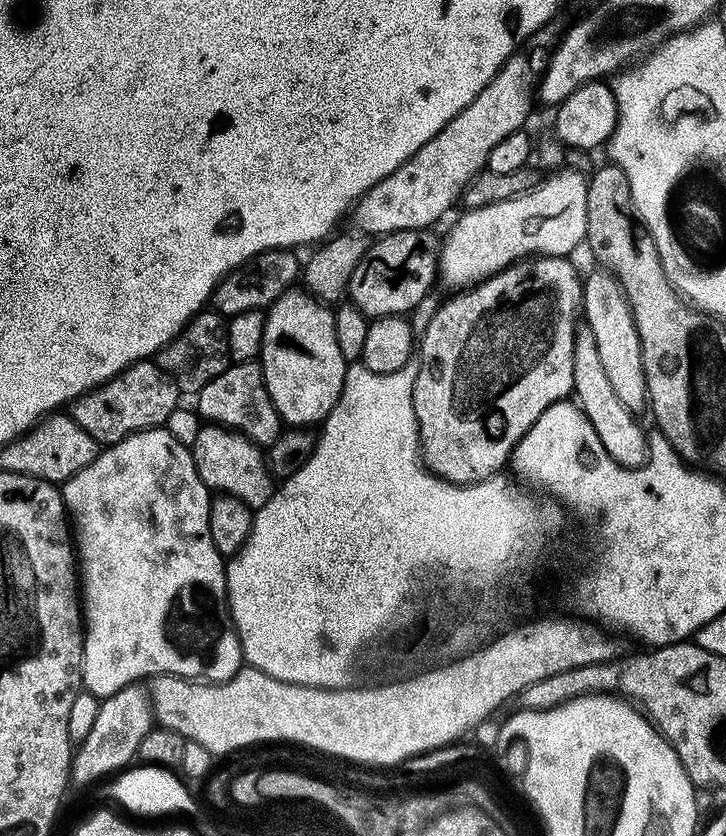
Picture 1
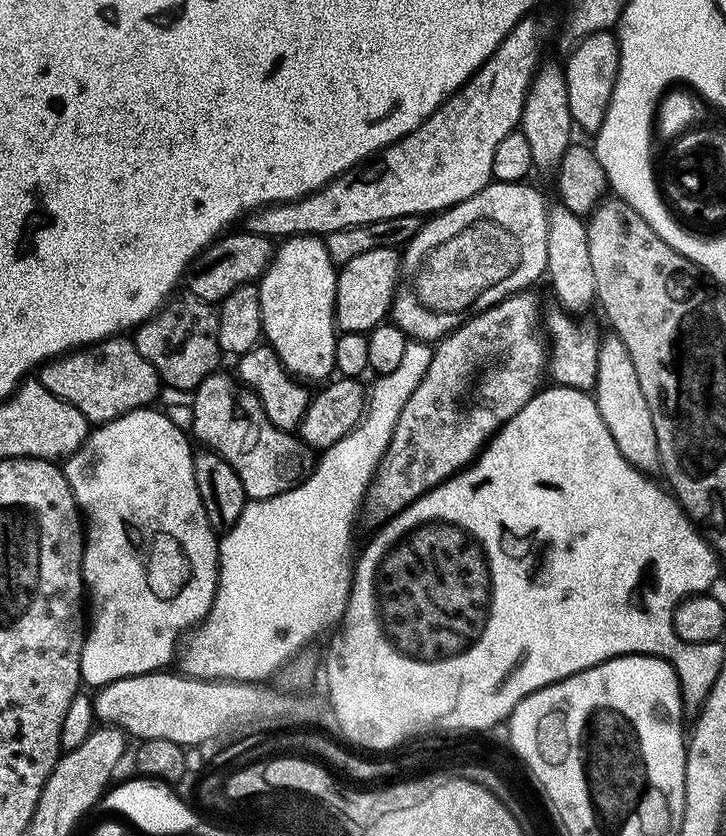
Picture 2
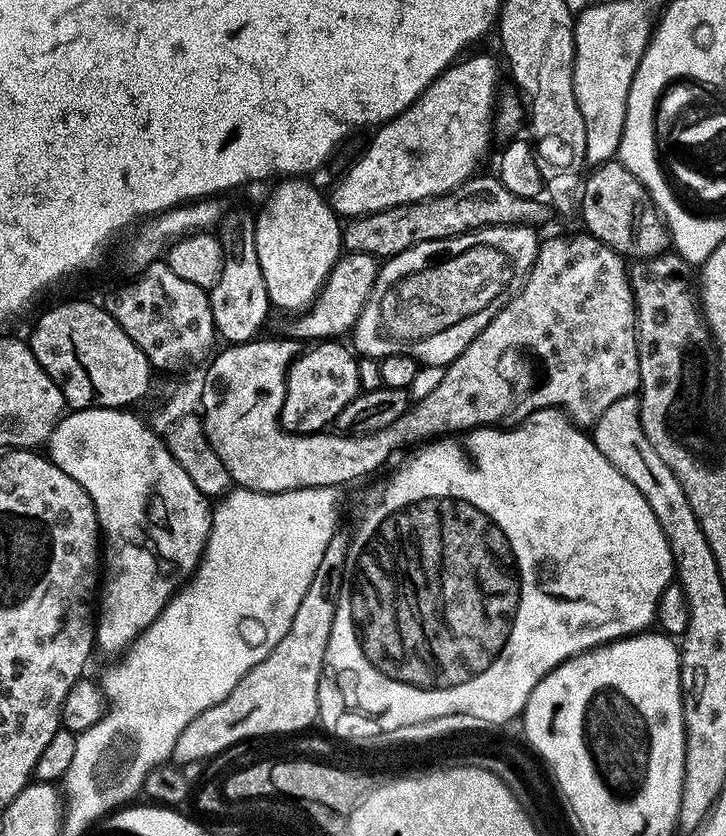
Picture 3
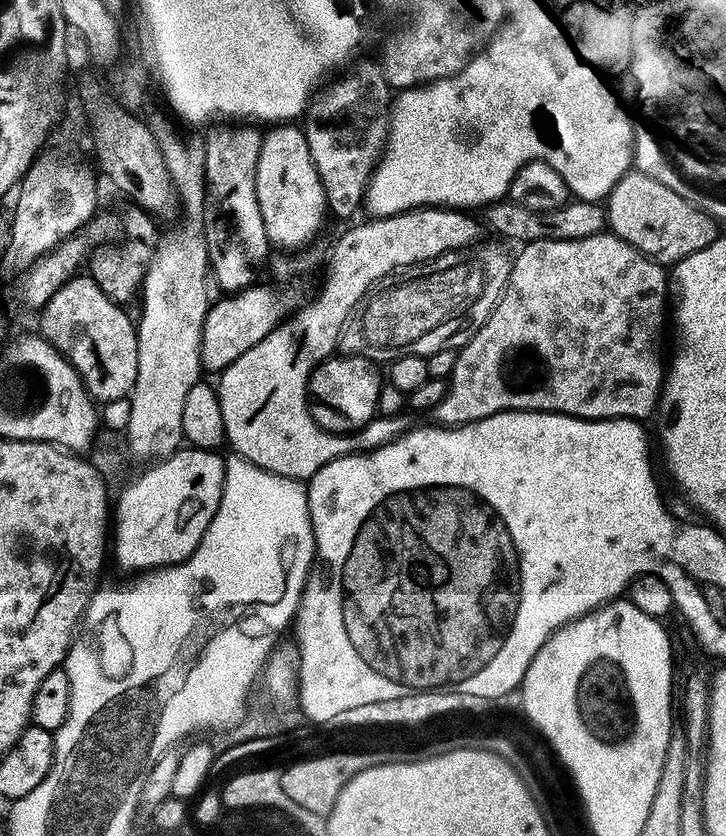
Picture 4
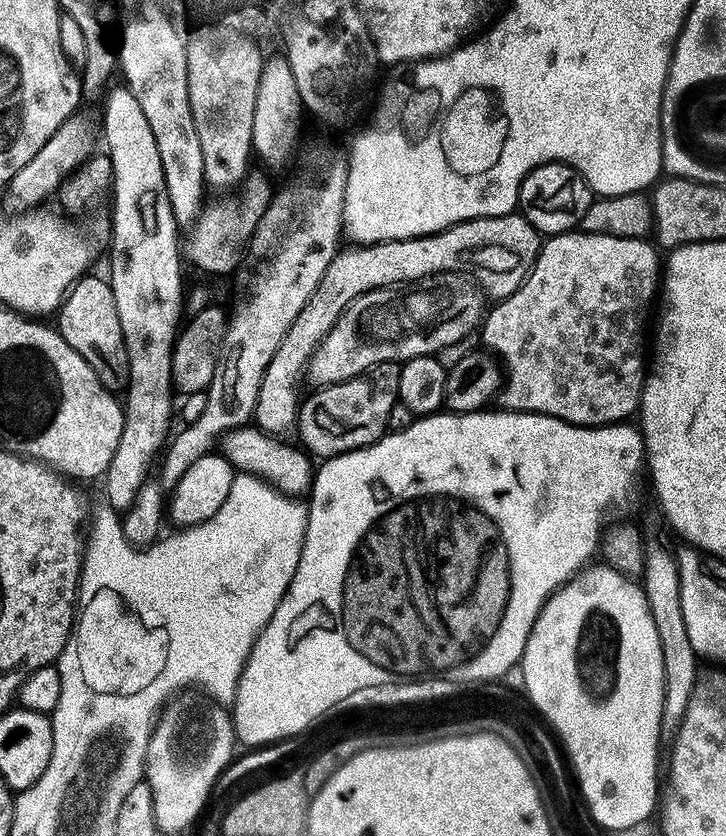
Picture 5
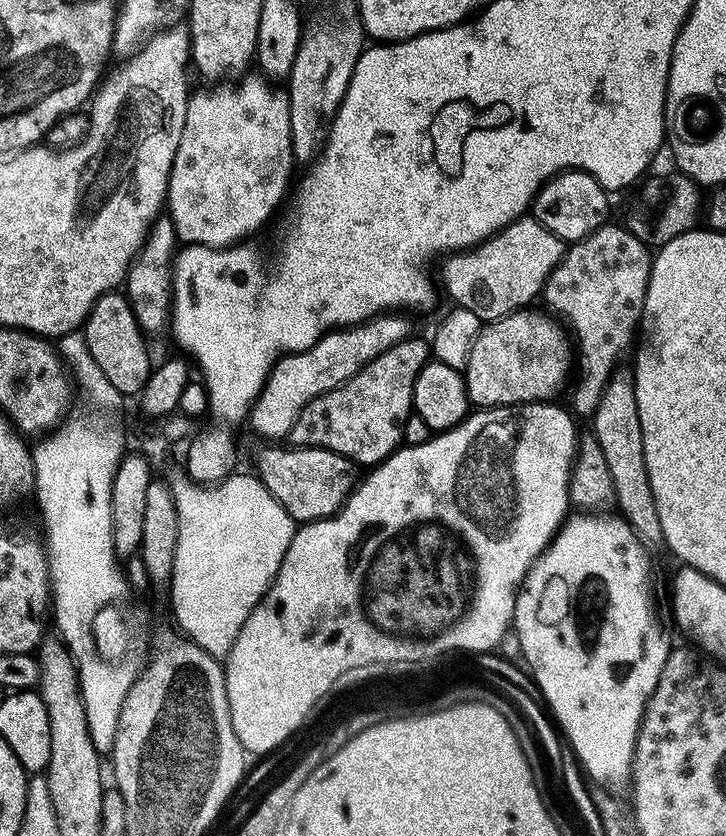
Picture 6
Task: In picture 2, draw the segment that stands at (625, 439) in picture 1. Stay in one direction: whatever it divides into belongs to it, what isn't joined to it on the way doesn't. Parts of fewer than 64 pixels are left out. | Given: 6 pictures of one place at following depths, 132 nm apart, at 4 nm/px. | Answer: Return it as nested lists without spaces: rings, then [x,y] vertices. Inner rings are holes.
[[[553,205],[548,211],[547,277],[550,278],[557,304],[570,314],[584,309],[596,297],[594,270],[590,261],[588,229],[585,221],[566,206]]]

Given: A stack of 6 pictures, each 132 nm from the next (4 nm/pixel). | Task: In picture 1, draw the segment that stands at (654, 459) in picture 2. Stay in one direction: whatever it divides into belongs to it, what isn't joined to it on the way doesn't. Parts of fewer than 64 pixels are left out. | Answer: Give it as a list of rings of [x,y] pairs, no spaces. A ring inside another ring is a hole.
[[[607,270],[595,271],[582,280],[582,320],[593,332],[599,361],[618,401],[631,413],[639,414],[648,404],[648,387],[642,362],[642,342],[634,326],[634,314],[616,277]]]

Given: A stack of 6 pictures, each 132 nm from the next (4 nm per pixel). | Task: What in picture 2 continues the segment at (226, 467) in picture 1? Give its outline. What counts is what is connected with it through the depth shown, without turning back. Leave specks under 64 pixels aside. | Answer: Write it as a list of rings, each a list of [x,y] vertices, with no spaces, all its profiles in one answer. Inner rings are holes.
[[[220,375],[207,376],[204,383],[199,384],[191,393],[191,435],[205,440],[209,449],[228,459],[238,478],[242,478],[244,494],[249,501],[269,500],[288,488],[296,487],[306,472],[304,459],[307,458],[309,449],[304,441],[292,432],[274,427],[265,416],[263,407],[251,408],[246,401],[236,400],[231,382]]]

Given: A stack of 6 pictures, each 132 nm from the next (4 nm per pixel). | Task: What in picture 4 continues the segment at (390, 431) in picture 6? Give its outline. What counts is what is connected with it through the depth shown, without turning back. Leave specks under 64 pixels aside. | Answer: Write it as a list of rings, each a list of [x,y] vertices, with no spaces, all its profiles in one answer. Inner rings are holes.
[[[333,354],[312,371],[308,379],[308,412],[323,432],[355,434],[377,415],[382,372],[377,361],[367,360],[363,354],[340,356]]]

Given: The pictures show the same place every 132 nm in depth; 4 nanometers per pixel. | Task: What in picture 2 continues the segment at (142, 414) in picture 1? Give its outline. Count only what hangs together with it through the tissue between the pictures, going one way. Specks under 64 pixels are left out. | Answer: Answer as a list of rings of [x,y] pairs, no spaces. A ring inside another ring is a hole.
[[[109,338],[47,361],[38,372],[40,384],[59,400],[77,408],[96,426],[116,420],[136,408],[149,407],[156,391],[162,388],[160,375],[141,358],[135,343],[124,339],[128,338]]]

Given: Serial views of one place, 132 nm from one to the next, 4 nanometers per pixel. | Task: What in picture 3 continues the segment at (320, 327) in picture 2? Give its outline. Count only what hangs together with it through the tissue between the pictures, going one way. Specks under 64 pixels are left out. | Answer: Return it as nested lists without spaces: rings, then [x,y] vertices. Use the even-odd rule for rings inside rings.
[[[284,178],[268,196],[264,209],[254,216],[254,246],[257,248],[258,264],[266,280],[266,291],[273,309],[281,308],[288,314],[299,314],[316,299],[324,279],[330,274],[342,255],[342,220],[332,211],[332,205],[309,181],[304,178]]]

